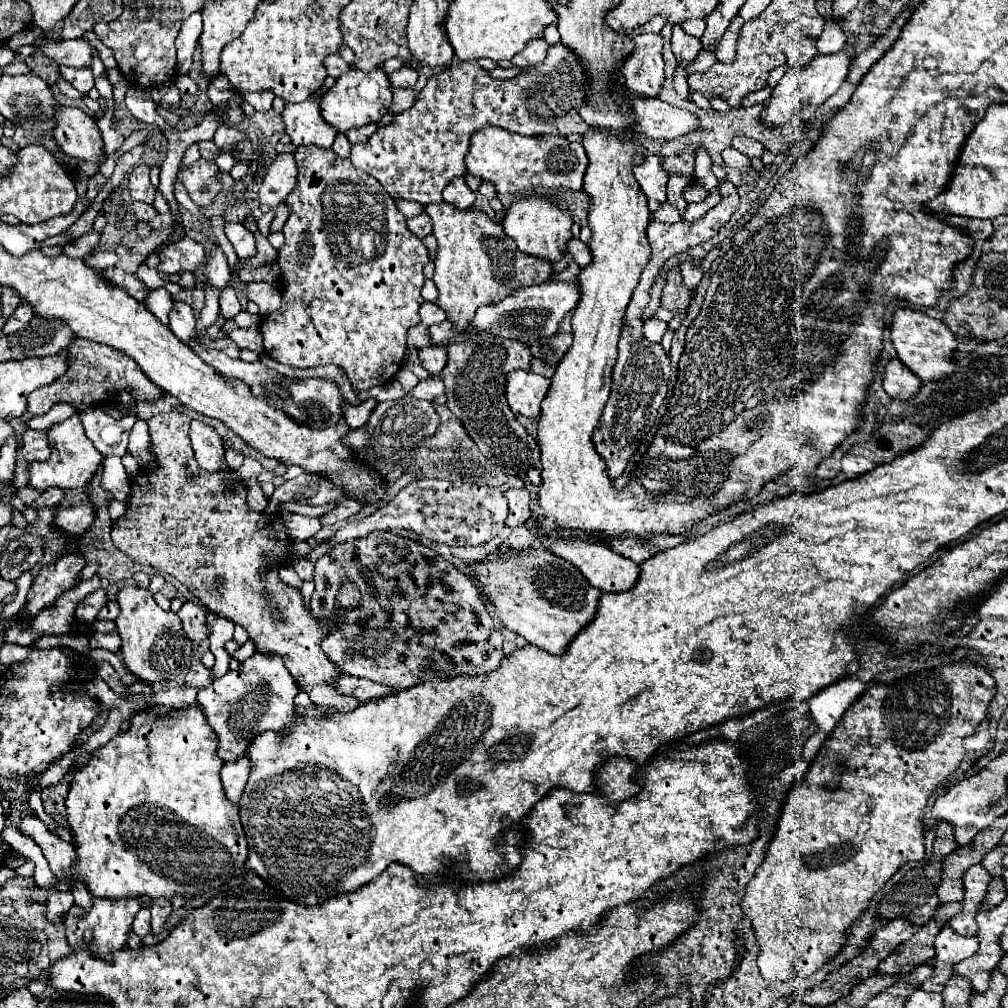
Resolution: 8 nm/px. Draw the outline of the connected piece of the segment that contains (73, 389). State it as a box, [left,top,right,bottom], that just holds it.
[26,338,162,414]

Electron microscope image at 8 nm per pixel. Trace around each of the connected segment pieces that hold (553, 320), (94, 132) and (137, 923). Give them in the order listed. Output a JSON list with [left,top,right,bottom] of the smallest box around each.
[[474,282,578,344],[54,106,102,162],[132,908,150,938]]

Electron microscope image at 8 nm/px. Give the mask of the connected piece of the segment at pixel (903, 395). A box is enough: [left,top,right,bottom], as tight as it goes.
[882,358,920,400]

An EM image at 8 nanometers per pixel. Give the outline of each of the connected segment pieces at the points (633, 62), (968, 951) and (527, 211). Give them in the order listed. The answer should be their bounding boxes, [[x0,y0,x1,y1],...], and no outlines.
[[620,34,664,98],[920,926,978,992],[502,194,572,262]]

